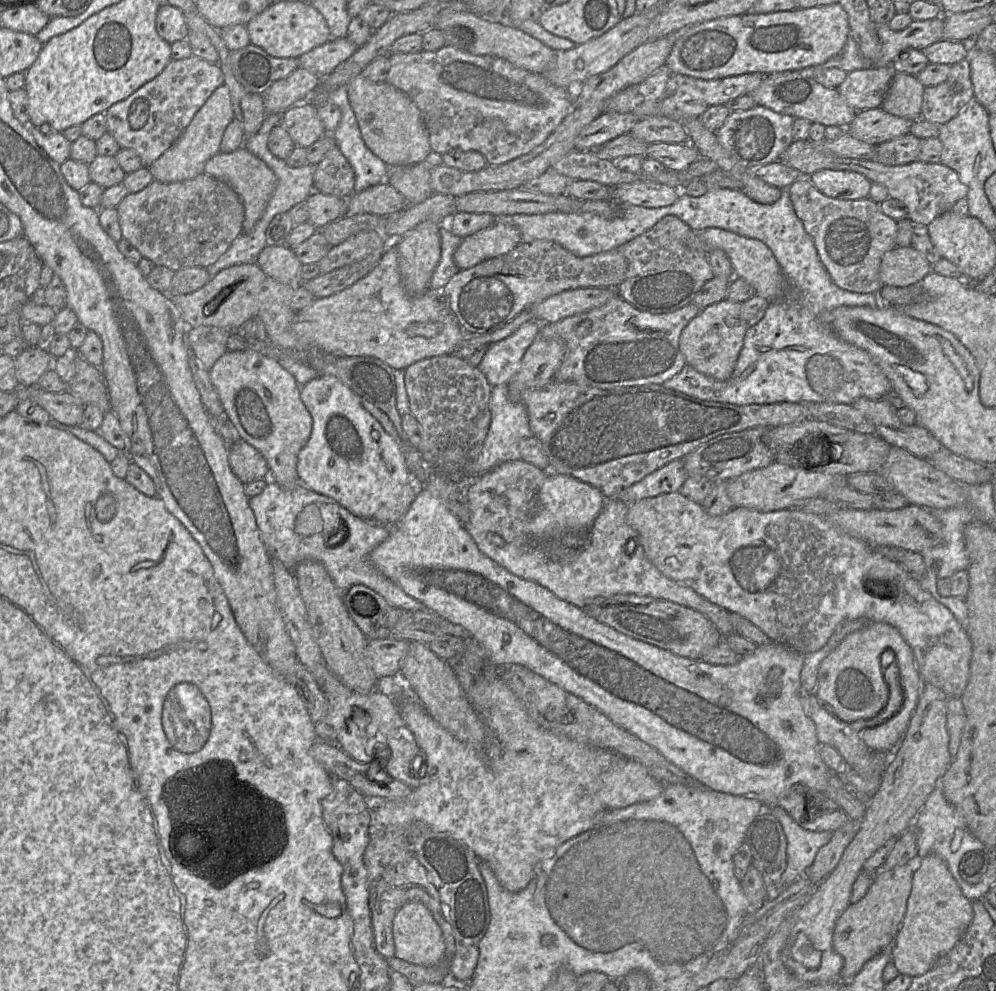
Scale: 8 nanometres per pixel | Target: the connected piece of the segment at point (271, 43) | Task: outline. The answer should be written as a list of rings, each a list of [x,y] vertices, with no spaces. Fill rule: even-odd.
[[[281,1],[271,3],[246,25],[250,43],[274,58],[298,59],[332,39],[323,15],[308,2]]]

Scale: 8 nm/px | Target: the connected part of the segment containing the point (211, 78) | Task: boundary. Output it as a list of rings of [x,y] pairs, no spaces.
[[[191,55],[183,60],[173,60],[153,80],[145,83],[128,98],[113,104],[105,112],[107,132],[121,148],[130,148],[140,156],[143,166],[149,167],[180,137],[193,117],[201,109],[216,88],[224,84],[224,74],[217,64]]]

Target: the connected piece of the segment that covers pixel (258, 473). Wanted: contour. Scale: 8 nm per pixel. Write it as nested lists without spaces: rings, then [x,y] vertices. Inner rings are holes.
[[[242,439],[229,446],[229,464],[244,485],[269,478],[270,470],[266,459],[256,448]]]

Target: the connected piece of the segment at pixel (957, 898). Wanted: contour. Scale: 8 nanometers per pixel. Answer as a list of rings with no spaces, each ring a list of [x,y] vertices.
[[[936,855],[914,865],[912,889],[900,929],[891,947],[891,961],[900,974],[925,974],[942,955],[951,950],[973,919],[972,901],[961,892],[947,864]]]

